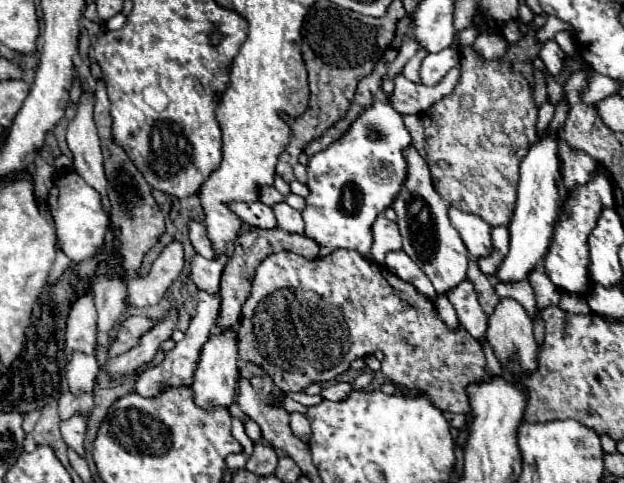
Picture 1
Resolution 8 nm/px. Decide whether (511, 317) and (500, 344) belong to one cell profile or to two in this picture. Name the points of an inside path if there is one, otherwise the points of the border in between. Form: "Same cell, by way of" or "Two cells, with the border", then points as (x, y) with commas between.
Same cell, by way of (508, 331)

